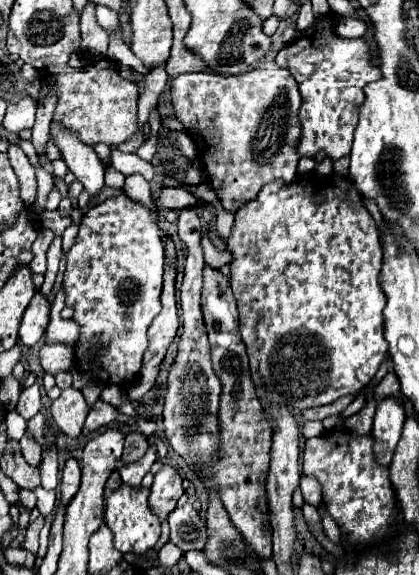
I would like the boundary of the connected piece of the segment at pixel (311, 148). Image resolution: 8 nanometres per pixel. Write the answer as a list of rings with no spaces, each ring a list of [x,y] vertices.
[[[334,17],[318,19],[312,27],[302,31],[300,37],[278,51],[276,63],[292,73],[302,95],[302,135],[298,141],[298,153],[302,157],[316,157],[322,151],[332,161],[338,161],[350,153],[360,105],[364,103],[364,85],[378,81],[382,73],[380,67],[374,65],[366,39],[340,37],[334,31],[334,23]]]

